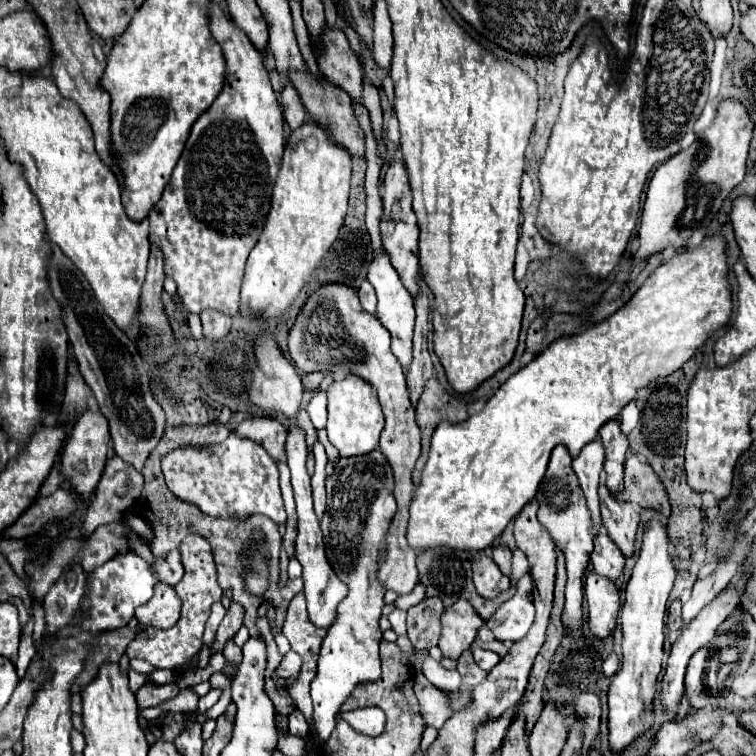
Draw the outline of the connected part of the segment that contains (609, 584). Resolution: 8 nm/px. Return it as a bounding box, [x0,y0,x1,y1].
[585,571,621,639]

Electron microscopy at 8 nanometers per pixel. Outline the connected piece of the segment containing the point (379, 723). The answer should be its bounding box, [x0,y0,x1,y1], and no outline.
[341,707,386,736]

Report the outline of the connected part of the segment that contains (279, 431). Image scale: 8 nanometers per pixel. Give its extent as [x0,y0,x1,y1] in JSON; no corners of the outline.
[235,417,285,461]

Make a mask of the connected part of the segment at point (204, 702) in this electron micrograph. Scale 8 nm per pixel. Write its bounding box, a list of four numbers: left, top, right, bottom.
[199,689,221,711]

